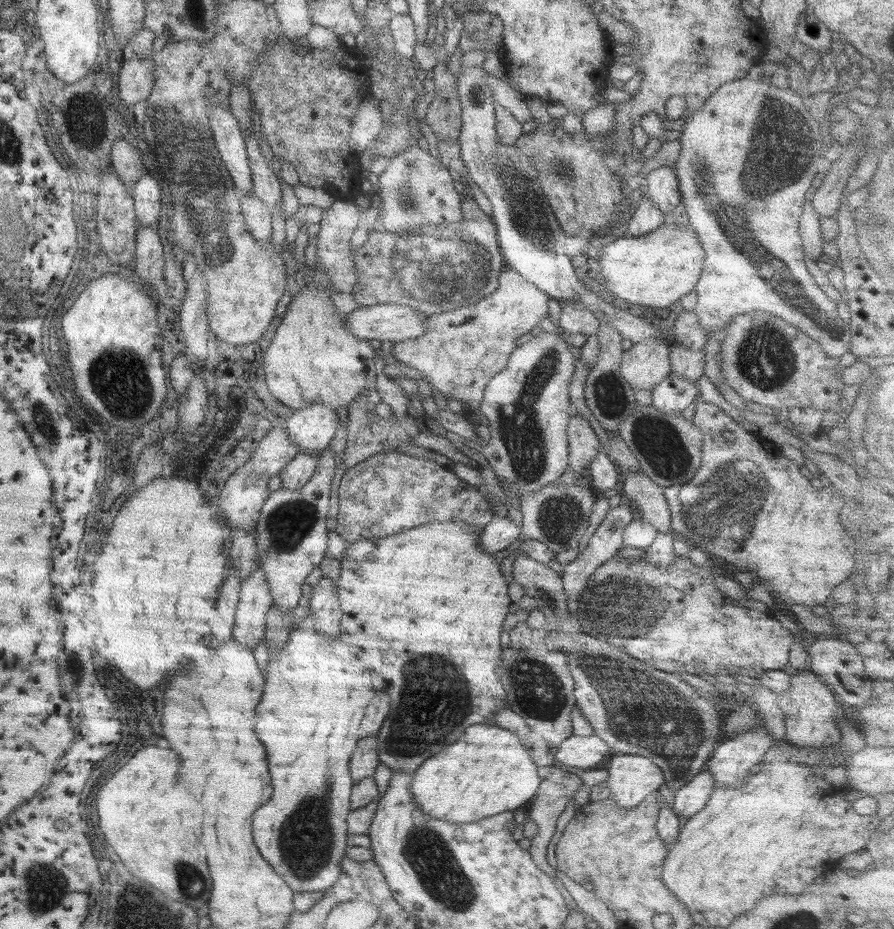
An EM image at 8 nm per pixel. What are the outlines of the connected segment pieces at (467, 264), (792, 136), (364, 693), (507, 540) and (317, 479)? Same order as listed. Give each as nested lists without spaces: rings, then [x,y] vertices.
[[[471,199],[460,202],[461,216],[459,220],[411,227],[407,234],[396,237],[382,227],[379,219],[373,223],[373,229],[367,233],[366,240],[354,251],[352,258],[357,284],[353,286],[352,298],[361,307],[371,305],[407,305],[417,313],[427,314],[449,312],[461,306],[473,305],[481,298],[497,289],[497,277],[503,270],[502,256],[497,244],[496,228],[490,216],[483,213]]]
[[[746,77],[730,80],[721,84],[717,90],[703,101],[702,107],[693,114],[687,114],[687,119],[683,125],[680,142],[680,153],[673,162],[674,173],[678,182],[678,191],[680,201],[685,206],[685,216],[687,216],[688,226],[697,236],[701,248],[705,250],[705,264],[703,272],[695,284],[695,294],[697,294],[697,306],[693,308],[693,315],[699,322],[699,327],[704,331],[706,336],[709,334],[719,334],[721,329],[727,325],[727,320],[731,320],[737,314],[747,314],[753,310],[767,312],[773,317],[779,318],[783,323],[787,323],[795,329],[806,334],[811,340],[817,342],[821,351],[833,360],[839,360],[844,353],[847,353],[849,347],[850,333],[846,321],[838,318],[836,312],[836,302],[831,301],[814,282],[814,279],[805,269],[803,263],[804,254],[800,236],[798,233],[798,216],[802,213],[802,204],[805,201],[805,192],[811,184],[811,179],[817,173],[817,159],[822,155],[824,148],[821,144],[823,133],[818,127],[817,119],[813,118],[805,101],[793,93],[793,90],[779,89],[770,83],[764,83]]]
[[[308,614],[292,626],[282,648],[267,648],[269,662],[263,674],[263,696],[257,704],[253,726],[267,752],[273,792],[269,802],[253,814],[252,843],[290,890],[301,894],[325,891],[339,876],[346,849],[345,820],[350,811],[349,797],[353,787],[348,762],[359,740],[358,730],[365,707],[373,694],[369,676],[359,670],[349,645],[338,638],[325,638],[315,632],[313,619]]]
[[[493,515],[492,519],[480,529],[478,534],[478,548],[482,552],[495,554],[505,549],[519,536],[519,527],[507,517],[499,518]]]
[[[326,447],[317,458],[315,472],[304,486],[297,490],[281,487],[269,494],[260,508],[253,530],[256,553],[272,606],[279,612],[289,612],[298,605],[304,578],[325,554],[328,537],[325,520],[334,470],[333,453]]]

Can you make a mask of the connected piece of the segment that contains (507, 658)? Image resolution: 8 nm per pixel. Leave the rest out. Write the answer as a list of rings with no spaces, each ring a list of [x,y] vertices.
[[[543,641],[531,643],[527,648],[511,648],[503,643],[501,648],[499,680],[505,689],[509,710],[523,718],[535,738],[545,740],[548,748],[557,746],[572,735],[570,712],[574,707],[574,680],[566,656],[559,651],[549,651]]]

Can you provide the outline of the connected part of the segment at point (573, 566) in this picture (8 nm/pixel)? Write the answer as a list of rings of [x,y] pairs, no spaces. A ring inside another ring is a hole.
[[[622,500],[617,507],[608,509],[604,519],[592,532],[591,538],[588,538],[586,548],[583,549],[570,563],[564,566],[560,578],[565,595],[564,608],[566,608],[568,614],[576,614],[578,598],[580,597],[581,591],[585,589],[585,585],[587,585],[587,578],[593,574],[593,571],[598,566],[607,562],[620,548],[622,548],[622,532],[624,531],[625,525],[635,519],[635,513],[632,508],[630,508],[630,505],[624,500]]]

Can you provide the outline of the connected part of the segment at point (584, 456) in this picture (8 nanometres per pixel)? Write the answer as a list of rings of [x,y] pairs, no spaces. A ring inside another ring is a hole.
[[[573,413],[568,418],[566,429],[568,443],[567,466],[576,477],[587,468],[592,458],[601,450],[601,444],[589,424],[578,413]]]

